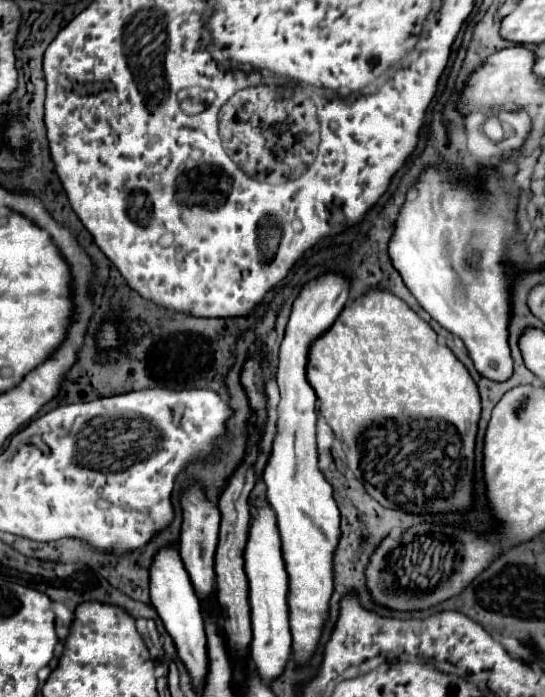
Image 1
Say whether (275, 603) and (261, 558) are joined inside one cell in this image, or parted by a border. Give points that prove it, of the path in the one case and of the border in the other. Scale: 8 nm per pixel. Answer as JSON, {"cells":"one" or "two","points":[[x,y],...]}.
{"cells":"one","points":[[273,585]]}

